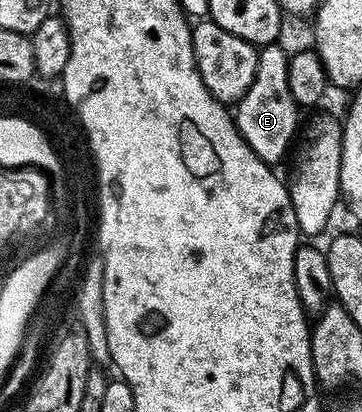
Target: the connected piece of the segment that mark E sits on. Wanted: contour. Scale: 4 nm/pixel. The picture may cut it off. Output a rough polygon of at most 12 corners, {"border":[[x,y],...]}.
{"border":[[259,50],[233,110],[240,136],[276,164],[300,133],[287,91],[288,51]]}

